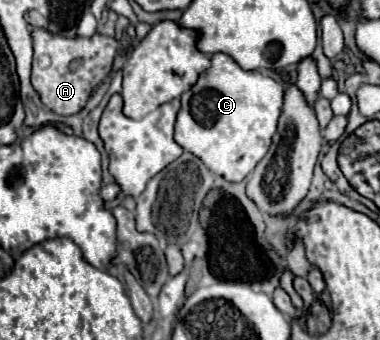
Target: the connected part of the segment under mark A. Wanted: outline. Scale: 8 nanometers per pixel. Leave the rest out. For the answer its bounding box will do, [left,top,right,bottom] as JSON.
[32,29,120,115]

